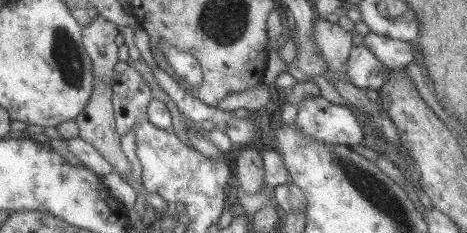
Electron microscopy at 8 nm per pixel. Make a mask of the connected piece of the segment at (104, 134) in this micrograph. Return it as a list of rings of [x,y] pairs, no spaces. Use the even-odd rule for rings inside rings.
[[[95,79],[95,87],[84,110],[75,118],[79,137],[92,146],[120,175],[133,176],[132,164],[122,151],[113,109],[110,80]]]

